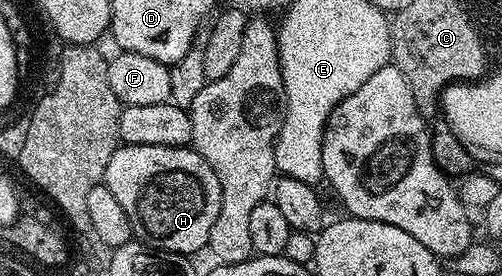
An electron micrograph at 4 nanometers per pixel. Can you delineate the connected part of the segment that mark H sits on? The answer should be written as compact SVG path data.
M117 145L110 156L110 164L106 164L103 185L114 192L118 204L122 204L126 216L130 216L133 235L139 241L156 250L175 254L196 256L200 249L203 251L208 244L210 228L214 228L214 220L218 220L218 212L222 208L222 184L218 184L214 168L210 168L204 157L188 146Z

